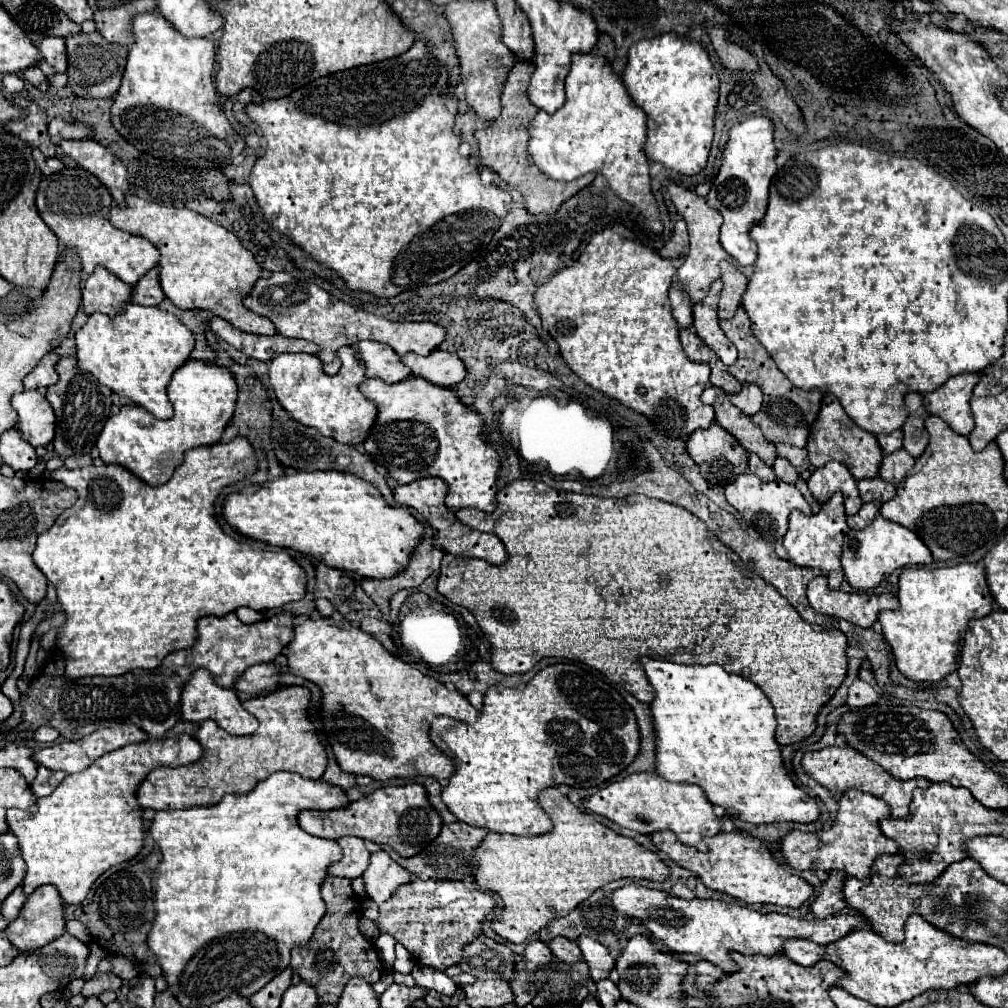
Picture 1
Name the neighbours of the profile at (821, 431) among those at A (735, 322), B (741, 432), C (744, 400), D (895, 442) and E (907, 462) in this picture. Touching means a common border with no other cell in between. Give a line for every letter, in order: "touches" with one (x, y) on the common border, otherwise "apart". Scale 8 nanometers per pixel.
A: touches (814, 419)
B: apart
C: apart
D: touches (879, 445)
E: touches (880, 465)

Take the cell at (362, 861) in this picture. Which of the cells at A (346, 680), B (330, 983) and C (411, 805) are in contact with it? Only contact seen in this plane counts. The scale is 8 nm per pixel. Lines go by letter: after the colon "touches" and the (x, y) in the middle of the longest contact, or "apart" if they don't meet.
A: apart
B: touches (340, 877)
C: touches (351, 836)

